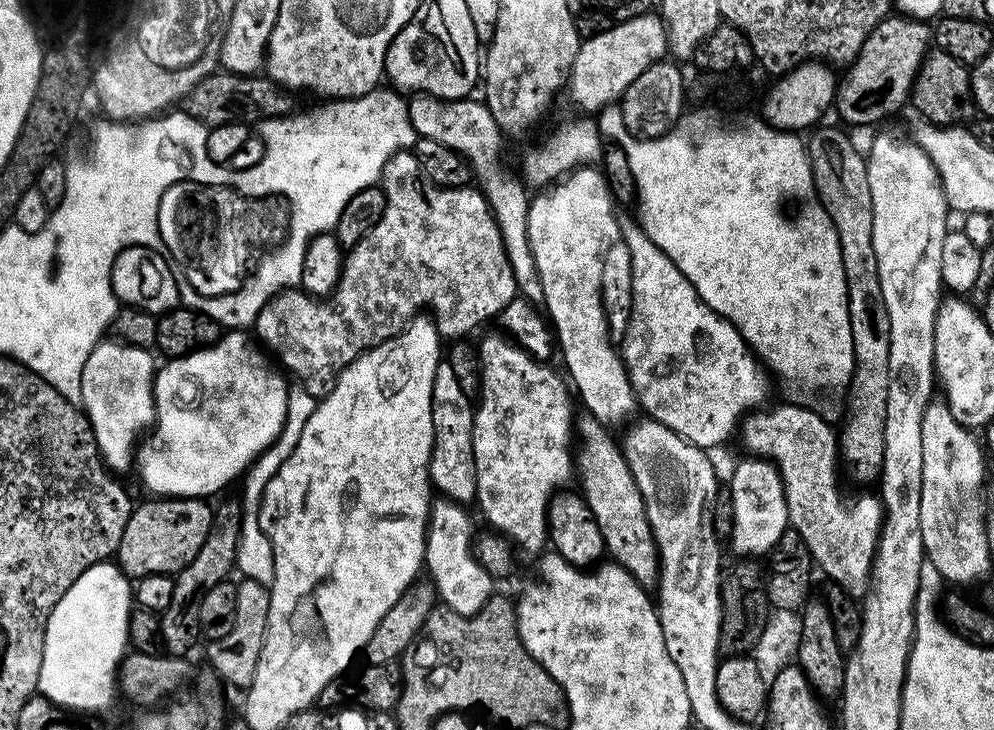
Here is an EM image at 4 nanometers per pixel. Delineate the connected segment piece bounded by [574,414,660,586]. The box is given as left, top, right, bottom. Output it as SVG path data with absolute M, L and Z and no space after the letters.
M580 414L574 420L574 436L578 441L578 451L574 460L578 465L579 487L582 489L584 501L590 506L590 514L594 522L598 522L598 530L602 530L604 551L615 563L622 565L631 576L645 586L655 585L660 574L660 555L656 553L656 539L646 516L646 506L642 502L642 494L638 490L638 482L634 482L634 474L630 474L630 466L624 457L624 449L611 436L609 429L598 422L598 418Z

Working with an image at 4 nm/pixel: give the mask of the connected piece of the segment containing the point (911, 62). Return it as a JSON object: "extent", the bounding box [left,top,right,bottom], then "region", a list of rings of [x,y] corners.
{"extent":[834,14,933,124],"region":[[[892,14],[881,20],[880,25],[866,38],[866,42],[862,42],[862,50],[855,60],[847,65],[845,72],[848,73],[844,77],[839,77],[834,112],[848,124],[876,124],[879,120],[886,119],[891,112],[898,111],[903,104],[907,105],[912,94],[912,86],[916,83],[916,75],[924,67],[924,58],[928,55],[933,40],[933,29],[925,21],[905,18],[900,14]]]}

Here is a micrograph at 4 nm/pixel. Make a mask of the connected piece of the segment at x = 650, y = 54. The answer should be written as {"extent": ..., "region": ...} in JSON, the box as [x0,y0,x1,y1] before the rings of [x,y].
{"extent":[566,14,668,114],"region":[[[656,14],[630,16],[616,22],[613,28],[583,41],[568,73],[566,93],[581,108],[581,113],[596,114],[601,108],[615,105],[624,91],[655,60],[665,59],[668,52],[668,30]]]}

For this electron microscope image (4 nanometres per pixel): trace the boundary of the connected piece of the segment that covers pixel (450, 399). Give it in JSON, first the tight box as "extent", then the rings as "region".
{"extent":[429,362,476,506],"region":[[[442,362],[435,371],[432,391],[431,424],[435,447],[429,464],[429,481],[443,497],[462,506],[468,505],[468,502],[473,503],[476,497],[472,448],[474,420],[475,411],[471,399],[460,389],[452,366]]]}

